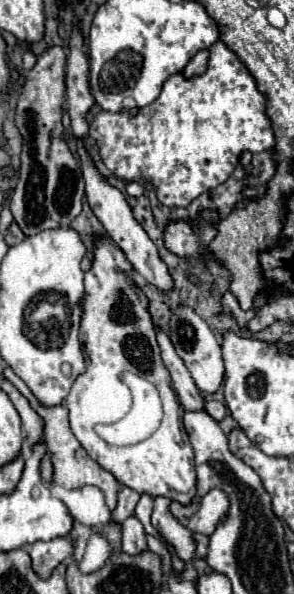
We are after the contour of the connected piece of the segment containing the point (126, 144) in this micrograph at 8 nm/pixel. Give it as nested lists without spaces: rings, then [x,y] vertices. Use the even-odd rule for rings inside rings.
[[[223,43],[209,47],[207,71],[187,79],[183,73],[171,75],[161,89],[161,95],[135,113],[129,109],[111,113],[101,111],[89,127],[89,135],[97,141],[105,167],[123,181],[143,179],[157,189],[157,199],[167,207],[187,207],[201,193],[225,183],[235,171],[241,153],[261,153],[275,145],[271,123],[265,115],[263,95],[257,91],[255,81],[247,67]]]

